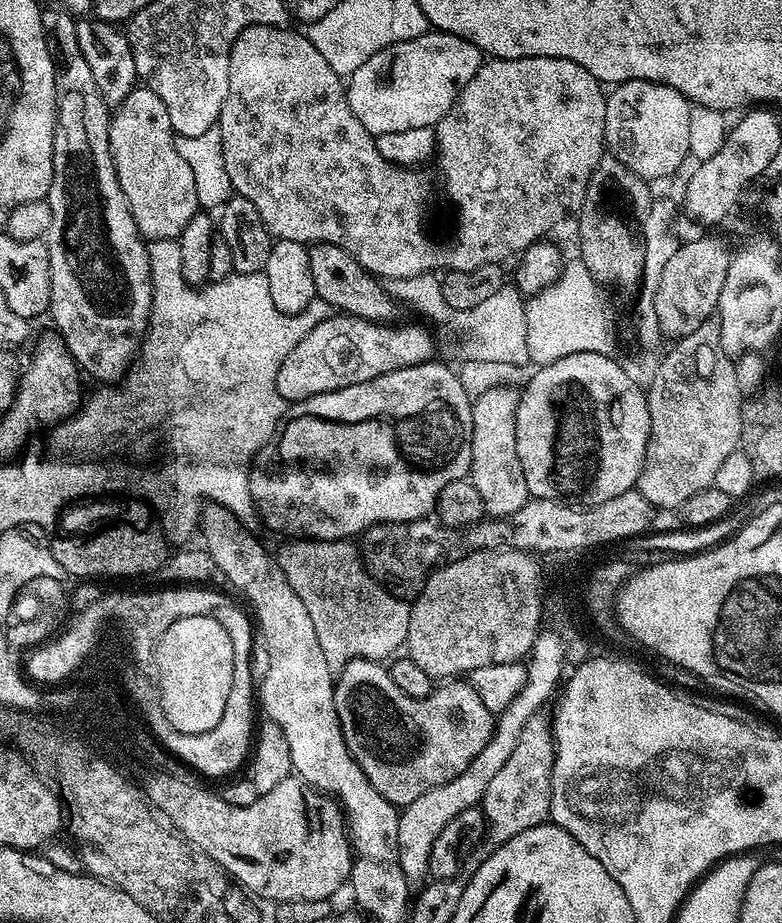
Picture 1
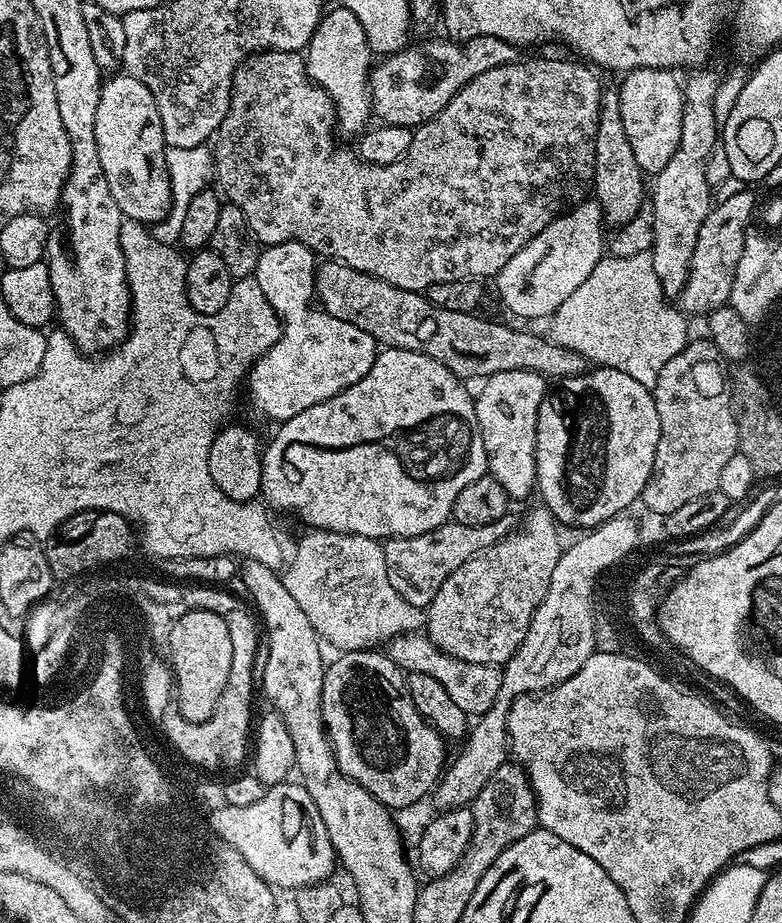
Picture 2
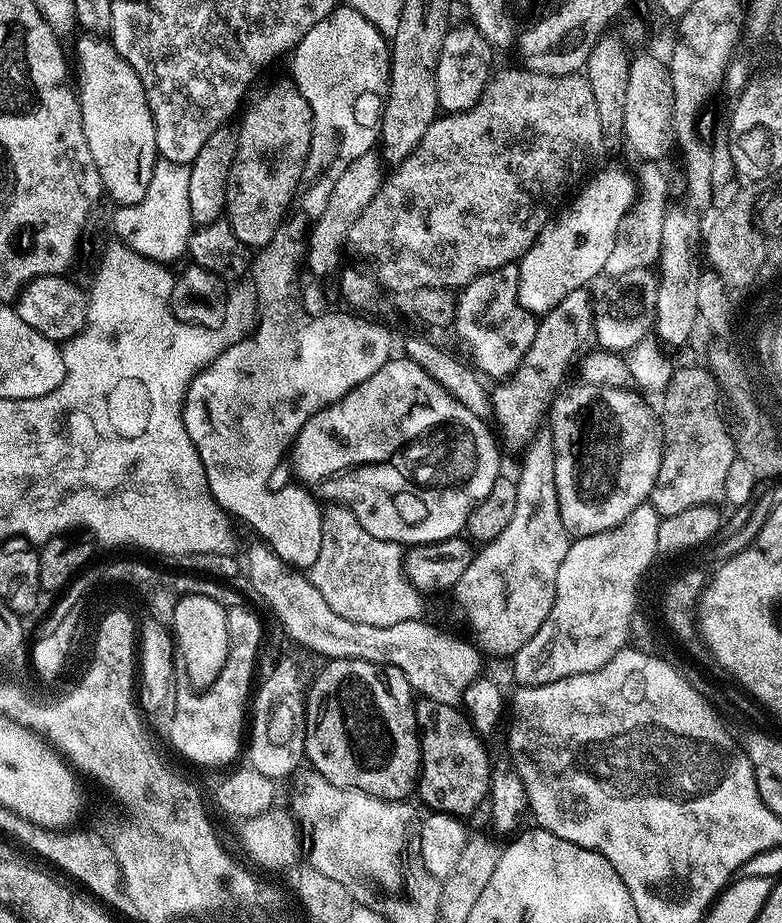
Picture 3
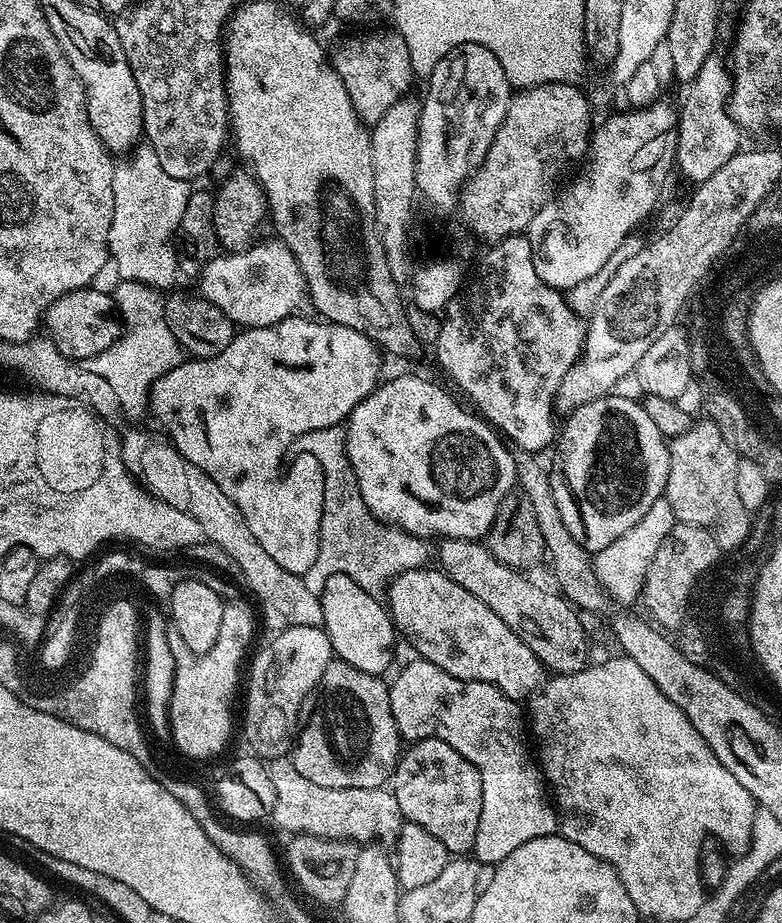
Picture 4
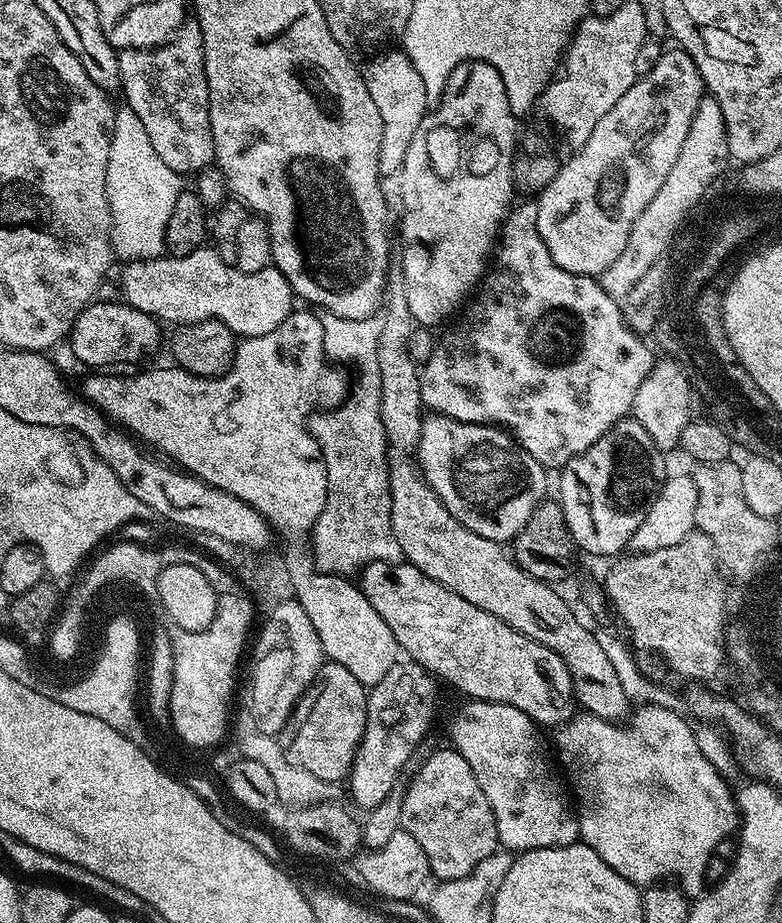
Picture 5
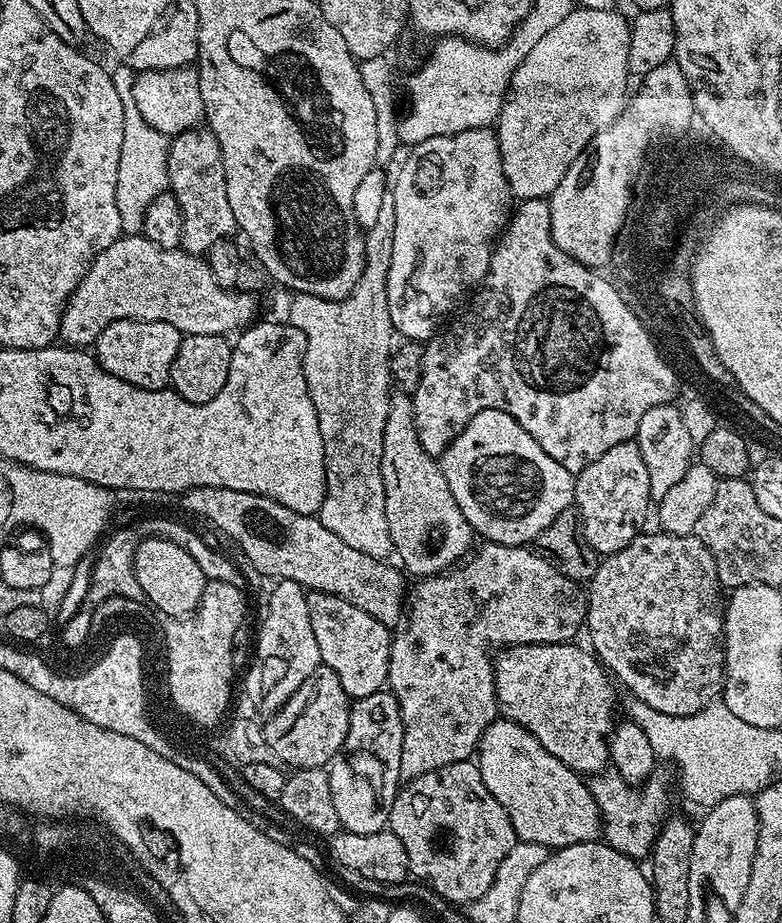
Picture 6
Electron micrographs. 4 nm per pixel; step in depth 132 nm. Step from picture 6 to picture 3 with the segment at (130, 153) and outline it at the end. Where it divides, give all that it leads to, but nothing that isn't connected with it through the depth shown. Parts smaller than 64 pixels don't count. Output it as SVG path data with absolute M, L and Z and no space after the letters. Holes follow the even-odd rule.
M157 159L154 178L150 178L150 190L146 190L146 198L137 204L121 204L115 209L117 212L112 216L115 239L138 255L165 266L171 265L171 260L183 257L188 247L188 238L194 231L193 222L189 218L189 179L189 165Z

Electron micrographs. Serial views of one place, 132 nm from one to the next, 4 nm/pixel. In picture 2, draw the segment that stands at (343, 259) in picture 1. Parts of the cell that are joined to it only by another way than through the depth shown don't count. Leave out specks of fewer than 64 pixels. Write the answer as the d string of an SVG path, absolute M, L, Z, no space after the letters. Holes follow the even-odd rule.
M325 259L317 267L314 296L317 301L320 299L319 307L326 314L366 330L380 346L426 354L426 358L434 358L434 362L446 366L464 382L479 381L506 370L536 372L545 378L553 376L553 381L559 382L567 376L581 376L590 368L582 354L566 350L543 335L515 332L496 320L483 320L476 312L442 310L431 304L427 295L390 286L390 282L354 270L339 260Z

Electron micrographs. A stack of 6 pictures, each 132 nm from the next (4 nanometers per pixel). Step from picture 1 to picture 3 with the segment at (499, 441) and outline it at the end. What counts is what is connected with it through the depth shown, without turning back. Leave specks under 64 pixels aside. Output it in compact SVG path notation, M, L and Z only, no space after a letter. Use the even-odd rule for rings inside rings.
M587 287L574 289L553 309L541 315L536 326L536 337L524 356L520 369L491 389L492 416L504 431L502 444L507 451L509 448L510 451L519 453L527 448L536 429L541 427L543 420L540 419L549 415L552 400L565 383L564 371L571 366L572 359L573 364L577 359L576 351L587 340L593 339L594 307L592 308L592 296L588 292Z

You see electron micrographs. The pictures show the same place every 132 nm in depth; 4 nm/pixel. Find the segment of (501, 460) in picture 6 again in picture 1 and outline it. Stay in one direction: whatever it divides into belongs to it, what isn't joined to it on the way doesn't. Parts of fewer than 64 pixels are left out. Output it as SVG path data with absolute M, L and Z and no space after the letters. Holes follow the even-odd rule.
M429 362L399 368L382 374L370 382L358 382L342 390L314 394L314 398L297 400L287 409L286 415L271 440L256 456L250 477L250 494L256 504L259 519L276 532L285 532L288 538L306 540L348 540L356 538L374 524L407 524L409 520L422 520L433 515L438 498L450 482L465 479L472 470L472 401L466 394L455 371L444 364Z

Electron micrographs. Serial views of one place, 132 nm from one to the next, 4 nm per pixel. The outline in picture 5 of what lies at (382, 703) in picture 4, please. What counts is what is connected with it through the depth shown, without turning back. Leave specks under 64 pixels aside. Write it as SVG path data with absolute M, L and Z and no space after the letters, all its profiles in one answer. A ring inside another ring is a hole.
M328 660L320 665L316 683L308 689L308 713L296 728L292 741L287 741L288 761L295 766L310 770L315 777L326 781L340 782L352 771L352 763L366 730L368 693L366 685L358 682L346 666Z

